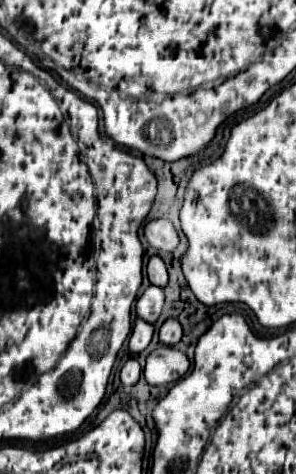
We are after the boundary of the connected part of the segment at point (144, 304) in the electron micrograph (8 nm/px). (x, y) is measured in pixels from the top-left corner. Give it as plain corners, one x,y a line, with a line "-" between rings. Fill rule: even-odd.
148,286
142,296
136,300
136,314
146,322
154,324
164,306
164,290
158,286

